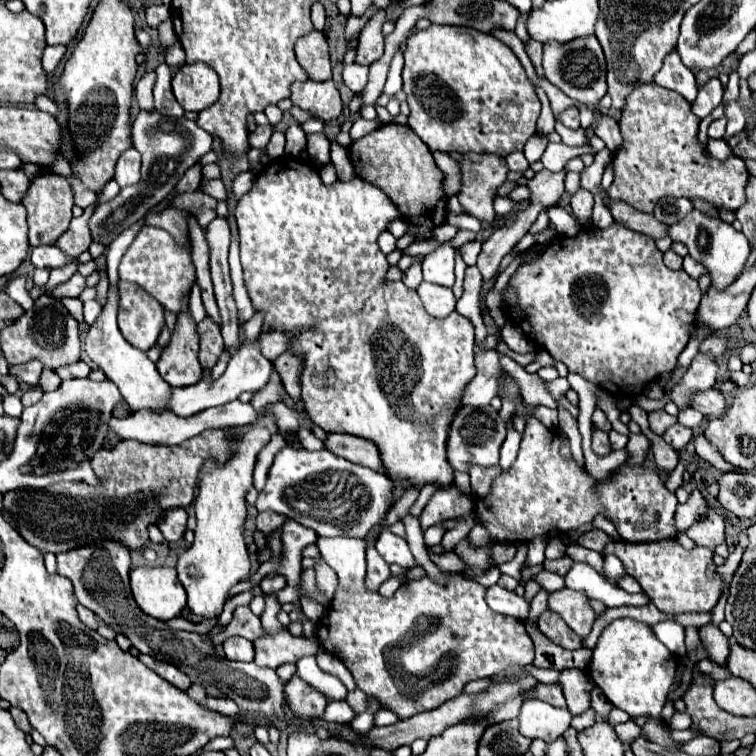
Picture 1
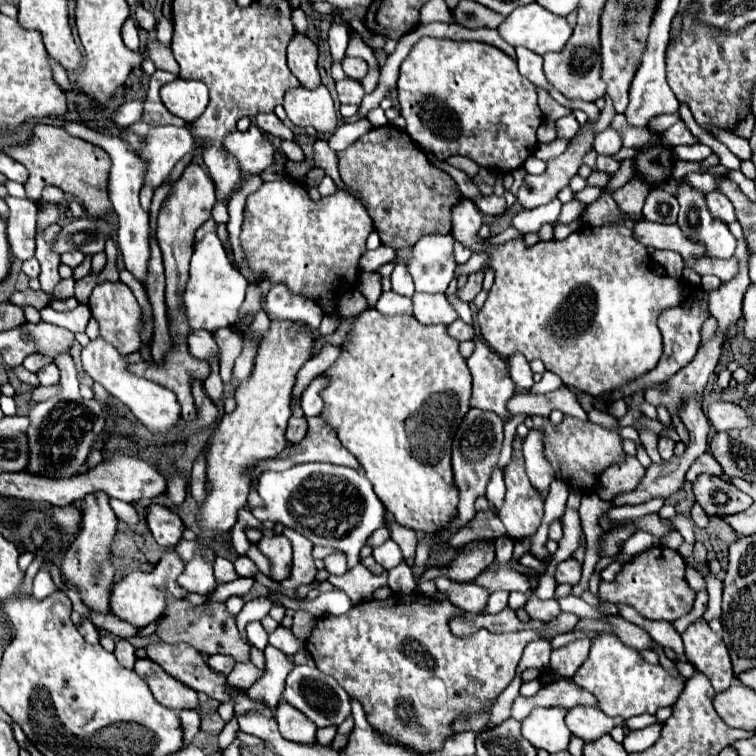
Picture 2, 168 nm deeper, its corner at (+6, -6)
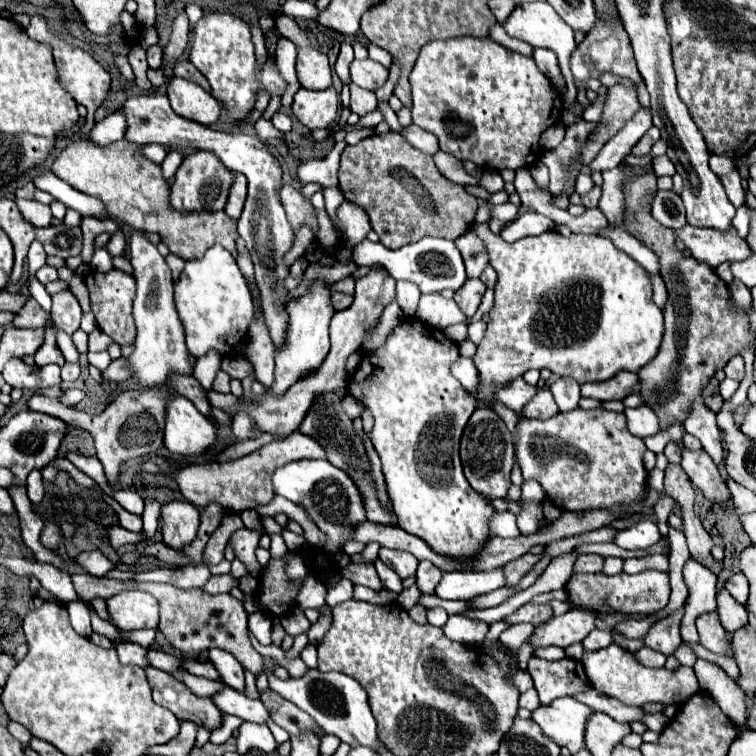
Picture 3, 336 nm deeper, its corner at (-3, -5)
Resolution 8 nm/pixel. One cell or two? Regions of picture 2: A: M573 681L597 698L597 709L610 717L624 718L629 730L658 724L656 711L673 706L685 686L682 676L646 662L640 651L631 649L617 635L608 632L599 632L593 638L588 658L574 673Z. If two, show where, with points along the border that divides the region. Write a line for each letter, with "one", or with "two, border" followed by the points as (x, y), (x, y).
A: two, border (654, 714), (647, 712), (639, 713), (625, 720)

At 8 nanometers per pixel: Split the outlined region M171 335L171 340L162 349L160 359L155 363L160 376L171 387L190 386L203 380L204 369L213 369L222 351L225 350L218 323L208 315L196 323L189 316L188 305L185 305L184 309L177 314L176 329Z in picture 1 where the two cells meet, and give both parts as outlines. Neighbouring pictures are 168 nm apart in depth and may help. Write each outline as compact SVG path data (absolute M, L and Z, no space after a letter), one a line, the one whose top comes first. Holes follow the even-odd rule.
M188 305L177 314L176 329L155 363L160 376L171 387L194 385L205 378L198 360L197 323L189 316Z
M207 315L197 322L196 331L199 337L198 360L202 369L211 370L225 350L220 326Z

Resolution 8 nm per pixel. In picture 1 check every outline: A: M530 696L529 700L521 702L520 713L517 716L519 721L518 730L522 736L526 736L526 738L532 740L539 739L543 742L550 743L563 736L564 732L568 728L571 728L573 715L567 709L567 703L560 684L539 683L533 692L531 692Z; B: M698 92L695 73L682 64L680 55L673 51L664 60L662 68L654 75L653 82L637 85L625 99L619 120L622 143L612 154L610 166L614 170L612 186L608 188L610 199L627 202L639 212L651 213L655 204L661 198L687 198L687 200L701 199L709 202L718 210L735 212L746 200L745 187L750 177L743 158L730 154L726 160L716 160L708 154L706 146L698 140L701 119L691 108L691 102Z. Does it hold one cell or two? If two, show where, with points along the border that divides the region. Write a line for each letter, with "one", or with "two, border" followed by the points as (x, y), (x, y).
A: two, border (530, 697), (541, 699), (566, 709)
B: two, border (652, 82), (676, 90), (690, 102)

